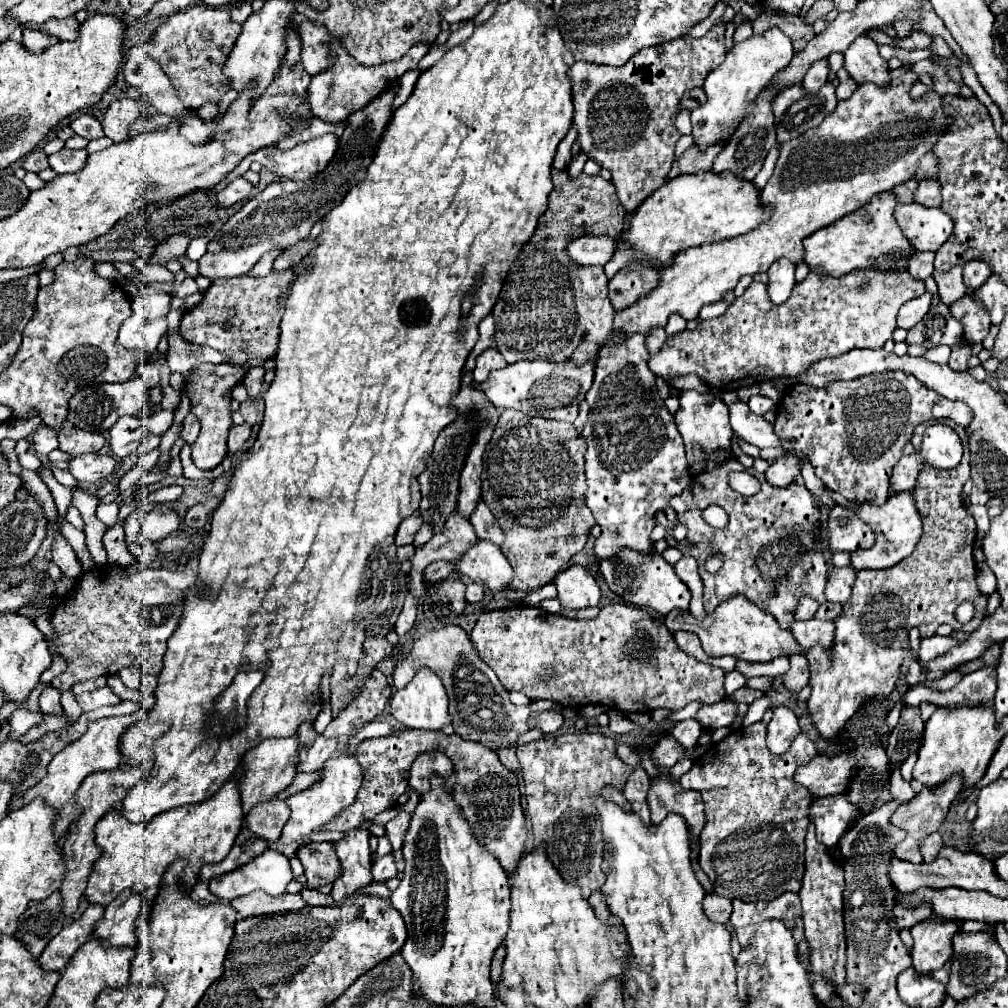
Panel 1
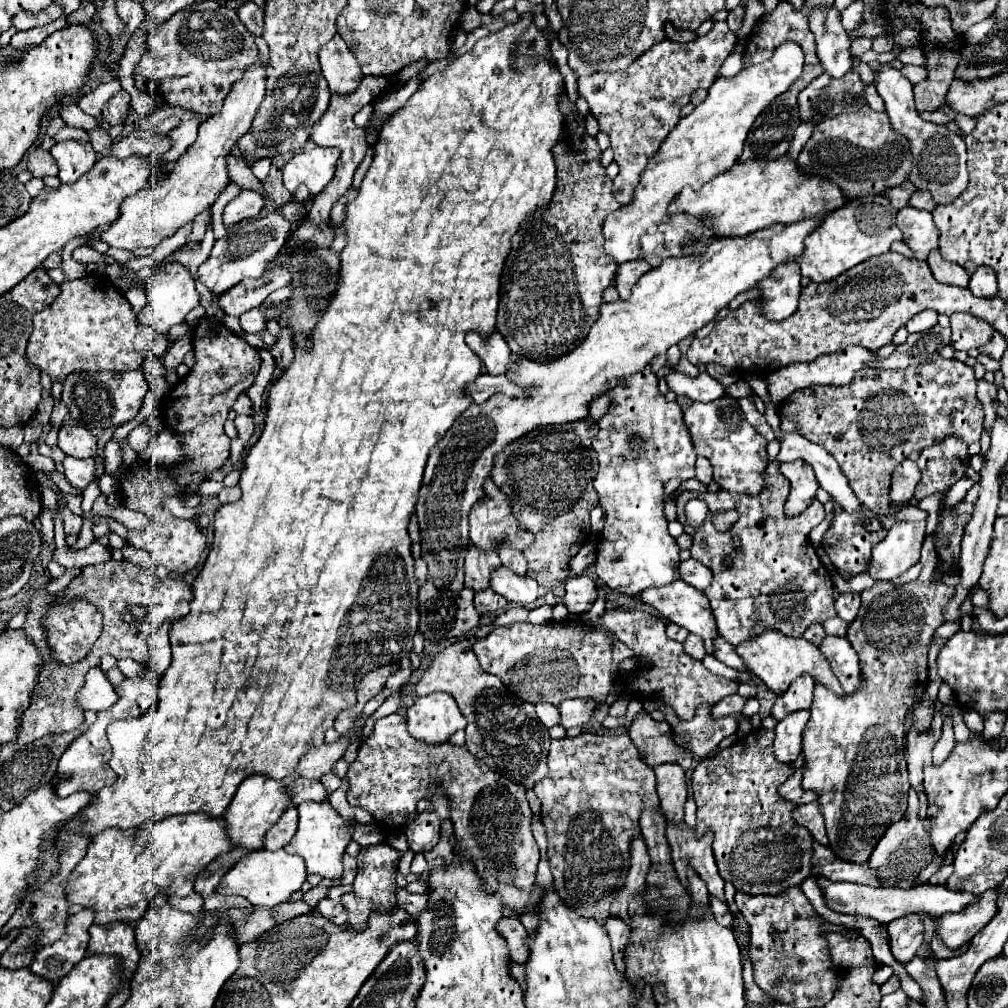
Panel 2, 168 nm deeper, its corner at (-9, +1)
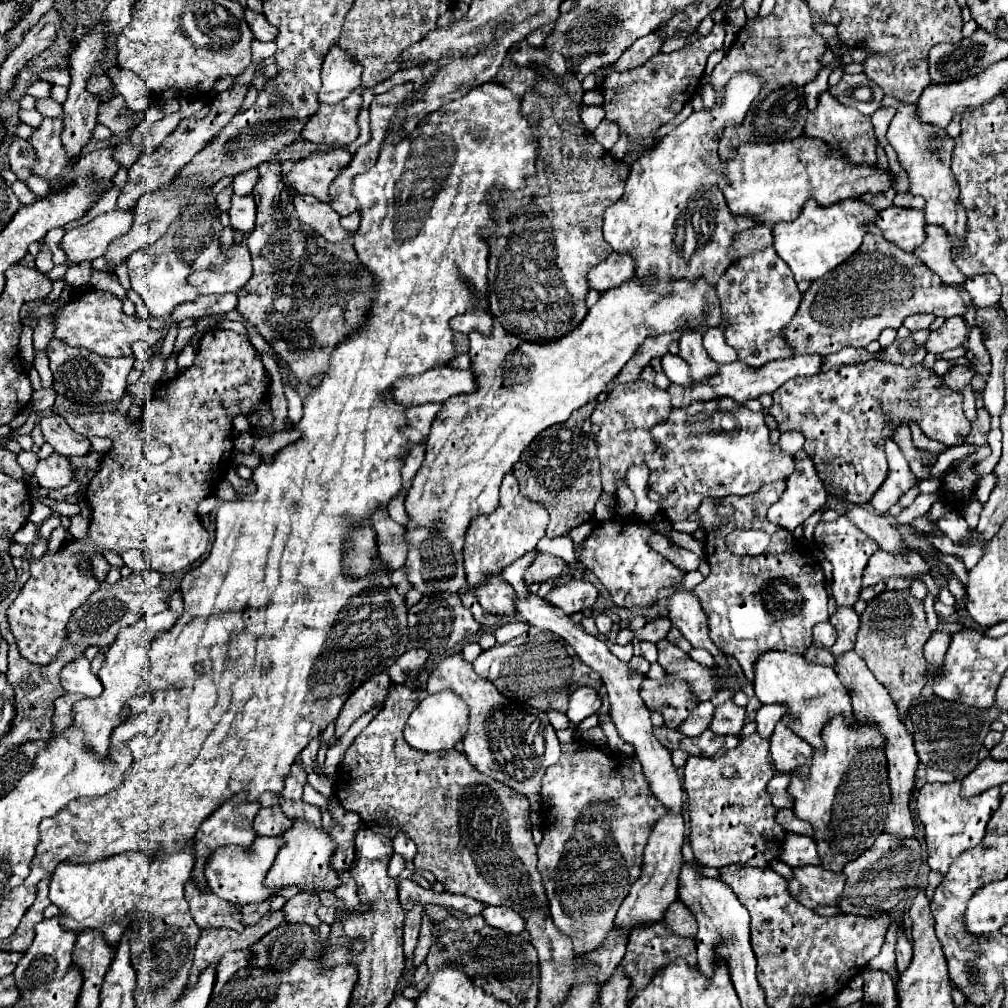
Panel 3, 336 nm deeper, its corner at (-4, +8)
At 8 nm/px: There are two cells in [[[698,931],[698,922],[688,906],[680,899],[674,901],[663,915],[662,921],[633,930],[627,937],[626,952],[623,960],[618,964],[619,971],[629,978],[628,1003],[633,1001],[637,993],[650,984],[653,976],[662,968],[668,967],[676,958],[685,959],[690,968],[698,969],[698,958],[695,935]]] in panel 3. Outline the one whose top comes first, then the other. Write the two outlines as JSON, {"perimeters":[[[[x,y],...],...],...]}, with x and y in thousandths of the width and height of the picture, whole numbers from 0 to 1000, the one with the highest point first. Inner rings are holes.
{"perimeters":[[[[675,892],[662,900],[657,915],[661,917],[662,922],[668,925],[669,929],[689,932],[692,924],[691,912]]],[[[657,914],[643,919],[643,921],[634,921],[628,923],[628,926],[622,930],[621,944],[618,952],[613,956],[614,963],[624,970],[623,995],[628,993],[632,985],[645,976],[648,968],[657,960],[663,959],[671,950],[680,951],[685,960],[692,961],[692,950],[690,936],[687,931],[677,931],[669,929],[668,925],[661,921]]]]}

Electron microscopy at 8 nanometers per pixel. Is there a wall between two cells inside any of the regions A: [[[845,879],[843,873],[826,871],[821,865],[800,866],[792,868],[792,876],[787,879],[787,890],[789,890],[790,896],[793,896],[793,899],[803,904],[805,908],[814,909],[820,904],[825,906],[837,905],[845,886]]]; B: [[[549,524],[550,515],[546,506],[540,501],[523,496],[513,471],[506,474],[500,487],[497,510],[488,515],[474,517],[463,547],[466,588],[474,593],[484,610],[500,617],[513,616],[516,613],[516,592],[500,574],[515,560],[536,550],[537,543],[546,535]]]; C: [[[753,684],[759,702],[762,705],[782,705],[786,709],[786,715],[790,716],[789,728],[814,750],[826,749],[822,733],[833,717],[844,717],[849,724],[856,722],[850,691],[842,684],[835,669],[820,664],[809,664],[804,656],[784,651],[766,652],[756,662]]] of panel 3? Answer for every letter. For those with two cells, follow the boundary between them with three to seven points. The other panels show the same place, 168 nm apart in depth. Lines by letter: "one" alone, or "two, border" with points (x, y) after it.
A: one
B: two, border (499, 575), (492, 575), (473, 592)
C: one

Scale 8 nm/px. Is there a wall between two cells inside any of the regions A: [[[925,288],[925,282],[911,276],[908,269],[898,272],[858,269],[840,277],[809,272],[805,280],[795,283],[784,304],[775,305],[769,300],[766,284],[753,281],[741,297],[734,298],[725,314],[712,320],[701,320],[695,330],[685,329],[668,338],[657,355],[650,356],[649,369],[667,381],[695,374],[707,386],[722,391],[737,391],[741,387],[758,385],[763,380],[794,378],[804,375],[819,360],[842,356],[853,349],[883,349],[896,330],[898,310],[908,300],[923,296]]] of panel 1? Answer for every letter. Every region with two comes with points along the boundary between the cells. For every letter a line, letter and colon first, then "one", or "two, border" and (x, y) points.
A: one

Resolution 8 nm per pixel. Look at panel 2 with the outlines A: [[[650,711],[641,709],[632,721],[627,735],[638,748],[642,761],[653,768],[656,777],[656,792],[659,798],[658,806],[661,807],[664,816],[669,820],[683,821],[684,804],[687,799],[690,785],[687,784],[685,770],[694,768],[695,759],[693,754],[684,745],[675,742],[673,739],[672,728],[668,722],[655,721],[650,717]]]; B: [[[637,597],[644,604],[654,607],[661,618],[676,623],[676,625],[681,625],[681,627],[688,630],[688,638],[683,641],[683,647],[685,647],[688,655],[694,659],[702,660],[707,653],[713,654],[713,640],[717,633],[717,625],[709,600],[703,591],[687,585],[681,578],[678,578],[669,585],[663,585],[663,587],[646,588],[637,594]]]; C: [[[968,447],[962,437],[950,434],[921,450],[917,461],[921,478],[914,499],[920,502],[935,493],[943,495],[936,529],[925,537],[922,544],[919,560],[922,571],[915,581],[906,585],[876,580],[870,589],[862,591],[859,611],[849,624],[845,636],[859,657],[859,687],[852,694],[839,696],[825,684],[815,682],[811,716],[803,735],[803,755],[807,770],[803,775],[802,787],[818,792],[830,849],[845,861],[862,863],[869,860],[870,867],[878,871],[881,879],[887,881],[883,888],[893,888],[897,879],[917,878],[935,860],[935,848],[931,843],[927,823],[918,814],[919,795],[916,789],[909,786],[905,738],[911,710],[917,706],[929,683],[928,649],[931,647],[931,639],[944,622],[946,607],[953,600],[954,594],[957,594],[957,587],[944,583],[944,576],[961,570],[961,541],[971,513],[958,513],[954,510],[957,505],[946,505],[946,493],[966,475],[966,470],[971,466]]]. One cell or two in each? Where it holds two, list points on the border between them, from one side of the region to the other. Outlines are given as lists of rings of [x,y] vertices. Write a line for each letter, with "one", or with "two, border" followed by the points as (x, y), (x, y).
A: two, border (653, 768), (658, 764), (671, 762), (678, 763), (684, 770)
B: two, border (689, 633), (697, 633), (703, 639), (704, 648), (707, 652)
C: two, border (911, 788), (907, 794), (904, 814), (881, 834), (869, 854), (869, 859)

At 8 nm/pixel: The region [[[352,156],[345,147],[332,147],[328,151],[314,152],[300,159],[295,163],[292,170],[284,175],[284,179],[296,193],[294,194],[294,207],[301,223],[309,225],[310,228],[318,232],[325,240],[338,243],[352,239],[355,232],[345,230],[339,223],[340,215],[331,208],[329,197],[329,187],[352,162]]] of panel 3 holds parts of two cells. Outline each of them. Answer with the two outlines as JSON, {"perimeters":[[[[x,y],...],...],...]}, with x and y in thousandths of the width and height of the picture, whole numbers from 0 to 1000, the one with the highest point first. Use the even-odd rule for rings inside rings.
{"perimeters":[[[[329,146],[325,150],[312,151],[293,162],[282,178],[294,191],[326,200],[326,186],[349,161],[342,146]]],[[[292,192],[292,205],[299,221],[307,223],[322,238],[335,241],[349,237],[352,230],[342,228],[336,221],[337,213],[327,202],[307,193]]]]}

